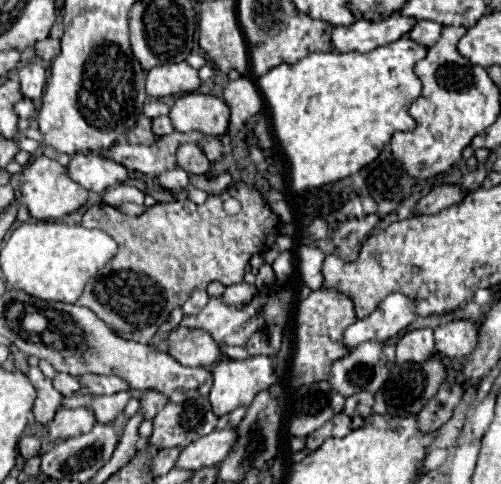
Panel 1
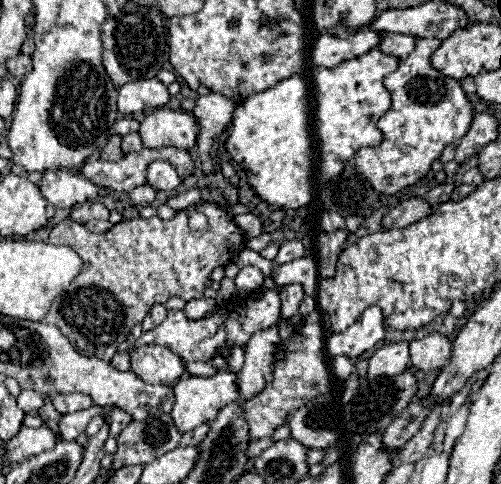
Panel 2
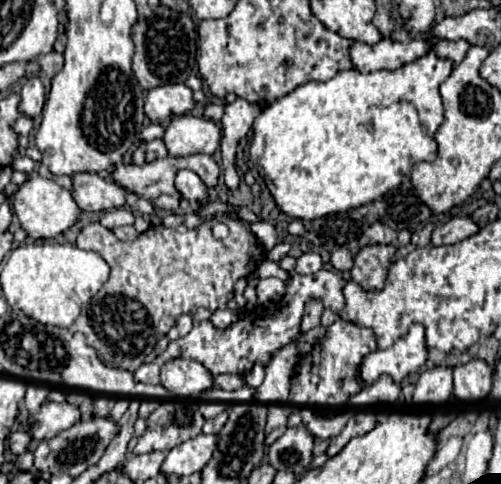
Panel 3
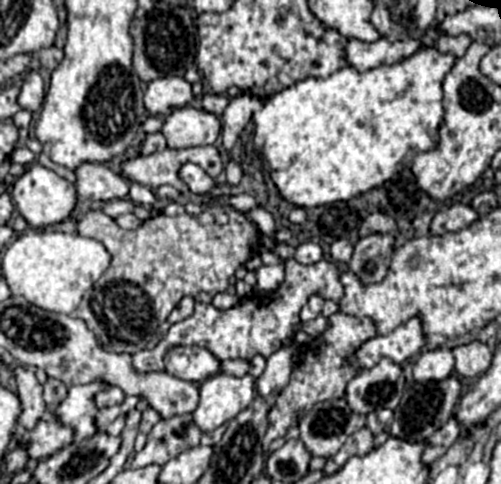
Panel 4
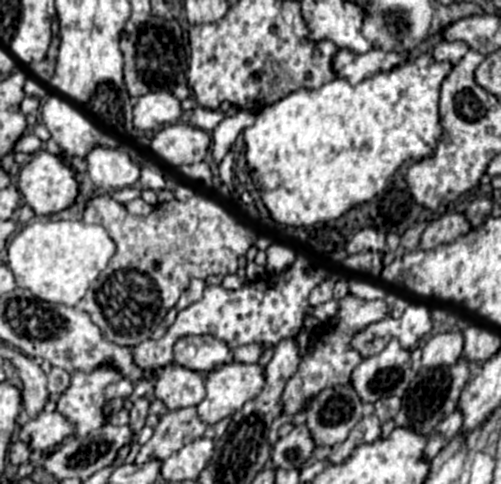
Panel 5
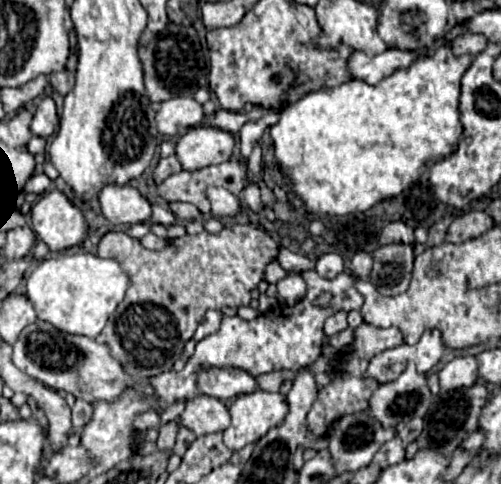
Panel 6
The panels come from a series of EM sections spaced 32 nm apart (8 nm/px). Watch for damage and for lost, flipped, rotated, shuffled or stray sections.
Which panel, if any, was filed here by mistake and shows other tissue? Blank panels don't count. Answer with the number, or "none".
none

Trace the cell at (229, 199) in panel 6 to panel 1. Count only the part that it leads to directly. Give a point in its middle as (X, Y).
(191, 159)

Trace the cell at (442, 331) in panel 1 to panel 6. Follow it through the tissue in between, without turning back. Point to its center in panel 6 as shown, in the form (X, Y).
(495, 367)

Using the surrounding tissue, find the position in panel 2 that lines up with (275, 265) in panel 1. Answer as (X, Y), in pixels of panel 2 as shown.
(237, 280)

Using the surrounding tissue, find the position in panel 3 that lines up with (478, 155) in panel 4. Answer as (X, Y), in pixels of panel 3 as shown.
(477, 167)

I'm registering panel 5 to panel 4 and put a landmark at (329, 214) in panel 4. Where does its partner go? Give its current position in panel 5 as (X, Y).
(317, 234)

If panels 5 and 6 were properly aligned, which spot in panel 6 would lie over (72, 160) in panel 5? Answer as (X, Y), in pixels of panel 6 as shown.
(83, 198)

